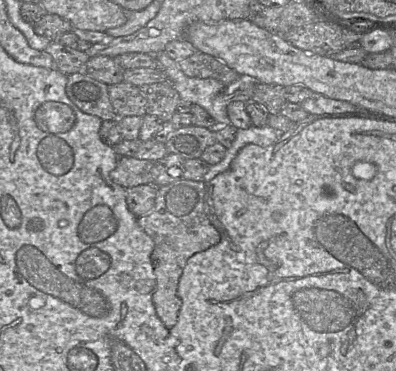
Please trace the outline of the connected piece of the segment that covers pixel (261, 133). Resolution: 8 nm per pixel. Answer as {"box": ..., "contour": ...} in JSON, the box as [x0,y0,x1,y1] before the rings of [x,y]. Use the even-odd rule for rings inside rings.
{"box":[204,125,279,183],"contour":[[[266,125],[264,127],[250,126],[246,129],[237,129],[235,139],[232,145],[226,150],[224,158],[215,165],[210,165],[209,170],[204,176],[205,183],[209,183],[218,174],[229,168],[237,153],[248,144],[256,144],[267,147],[279,139],[279,132],[276,129]]]}

